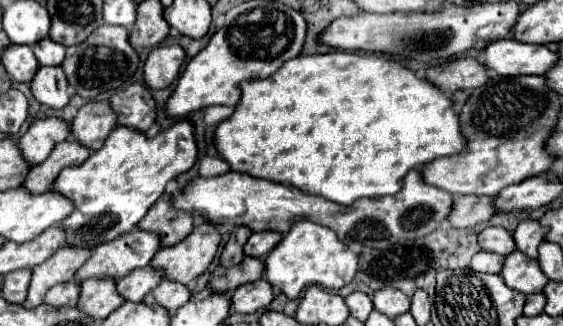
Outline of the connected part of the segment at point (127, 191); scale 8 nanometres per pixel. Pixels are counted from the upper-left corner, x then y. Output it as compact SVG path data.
M180 120L180 122L172 124L170 128L166 128L152 140L136 130L128 130L122 126L114 128L110 132L110 136L104 140L100 150L92 152L88 156L88 160L82 162L80 166L64 168L52 184L52 192L62 194L64 198L72 200L72 204L74 204L74 212L60 222L64 234L66 234L64 246L94 250L96 246L116 240L118 236L132 230L146 216L146 210L164 194L166 184L170 180L176 180L182 172L188 172L194 166L196 154L198 154L198 150L196 150L196 140L194 140L194 128L188 120Z

